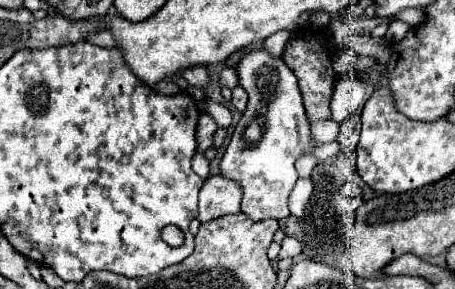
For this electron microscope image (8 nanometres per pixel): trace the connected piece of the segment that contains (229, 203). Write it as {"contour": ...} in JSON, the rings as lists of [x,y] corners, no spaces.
{"contour":[[[220,175],[208,177],[200,189],[198,221],[210,221],[220,215],[240,211],[240,187]]]}

